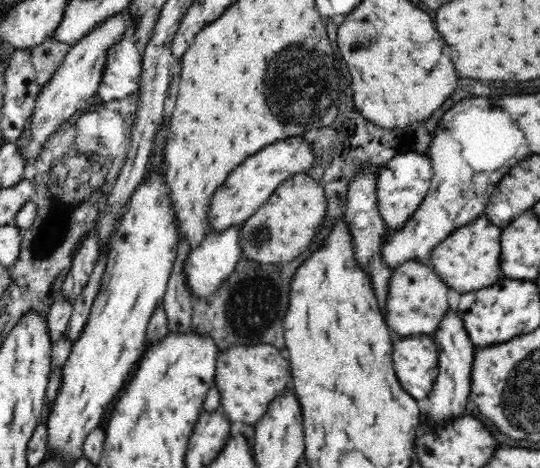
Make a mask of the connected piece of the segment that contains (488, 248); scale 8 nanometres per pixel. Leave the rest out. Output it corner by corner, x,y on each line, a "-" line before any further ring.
485,214
472,221
447,235
429,256
431,268
461,295
486,288
500,278
500,227
494,226

